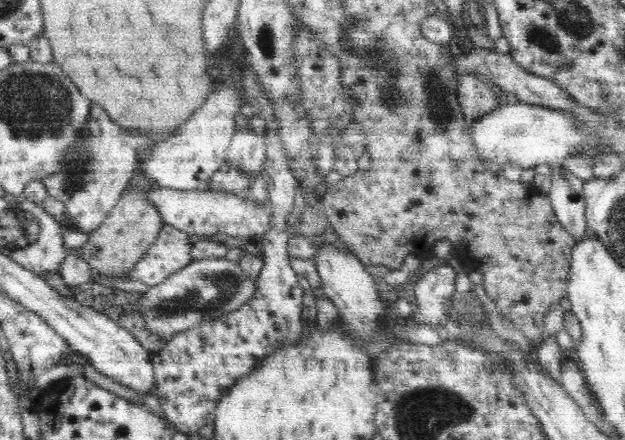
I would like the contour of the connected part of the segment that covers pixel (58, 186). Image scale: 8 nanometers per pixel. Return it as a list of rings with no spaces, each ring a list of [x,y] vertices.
[[[91,105],[89,119],[87,119],[85,127],[81,129],[79,139],[69,145],[66,152],[63,153],[60,169],[52,177],[41,181],[47,189],[48,196],[65,205],[66,215],[69,217],[69,228],[89,234],[103,224],[105,217],[108,217],[108,214],[115,208],[120,197],[127,190],[128,183],[134,177],[139,151],[135,143],[137,141],[135,141],[133,133],[129,133],[127,129],[113,123],[101,107]]]

